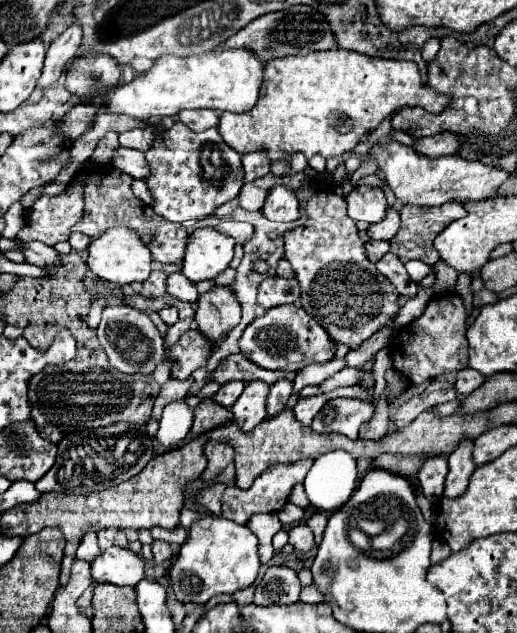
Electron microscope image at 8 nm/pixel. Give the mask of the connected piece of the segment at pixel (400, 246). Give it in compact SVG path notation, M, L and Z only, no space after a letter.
M449 201L441 207L415 207L415 205L403 205L401 209L401 229L399 233L391 239L391 251L405 263L411 259L421 259L423 263L435 265L439 261L439 255L433 247L433 239L437 237L437 233L441 229L445 229L449 223L465 217L467 211L463 207L463 203L457 201Z

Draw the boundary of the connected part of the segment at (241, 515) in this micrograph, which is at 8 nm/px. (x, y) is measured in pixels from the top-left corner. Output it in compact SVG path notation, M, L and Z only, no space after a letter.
M313 459L297 461L293 465L271 467L269 471L261 473L247 491L243 491L239 487L227 487L227 485L221 485L221 483L211 483L201 493L197 493L197 503L203 505L205 509L209 509L213 515L231 519L239 525L245 525L251 519L251 515L255 515L255 513L279 513L285 507L285 503L289 501L291 489L297 483L303 483L311 465L313 465Z

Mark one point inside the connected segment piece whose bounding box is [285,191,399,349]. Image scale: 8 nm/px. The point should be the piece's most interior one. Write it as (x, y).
(339, 287)

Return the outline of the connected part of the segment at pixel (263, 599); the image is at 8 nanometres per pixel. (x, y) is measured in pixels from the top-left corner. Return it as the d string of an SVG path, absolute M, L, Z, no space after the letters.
M269 567L265 577L255 589L255 601L257 605L269 607L269 605L291 605L299 601L301 583L297 579L297 573L289 567Z

